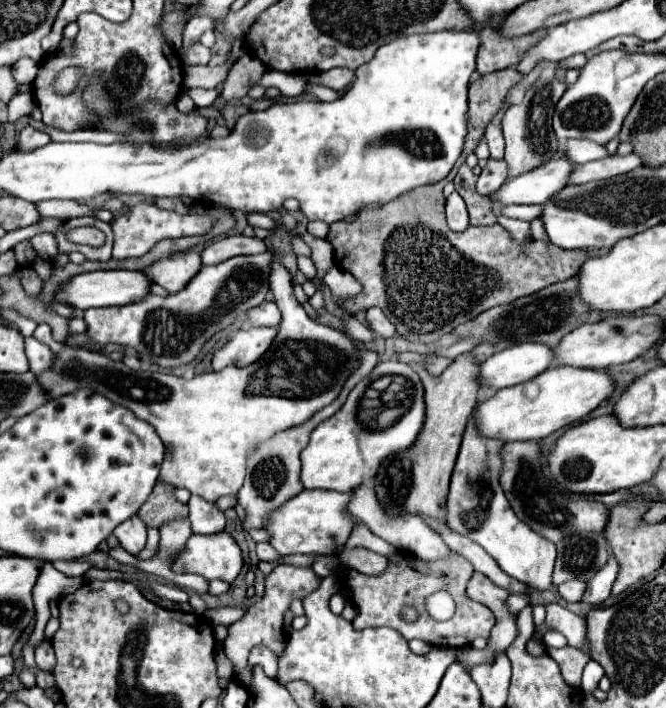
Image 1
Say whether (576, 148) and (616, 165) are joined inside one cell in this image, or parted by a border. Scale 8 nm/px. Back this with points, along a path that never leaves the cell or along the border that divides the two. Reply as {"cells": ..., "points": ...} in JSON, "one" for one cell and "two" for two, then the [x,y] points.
{"cells":"two","points":[[572,163],[584,164],[590,161],[597,161],[598,159],[603,159],[604,157],[611,156]]}

